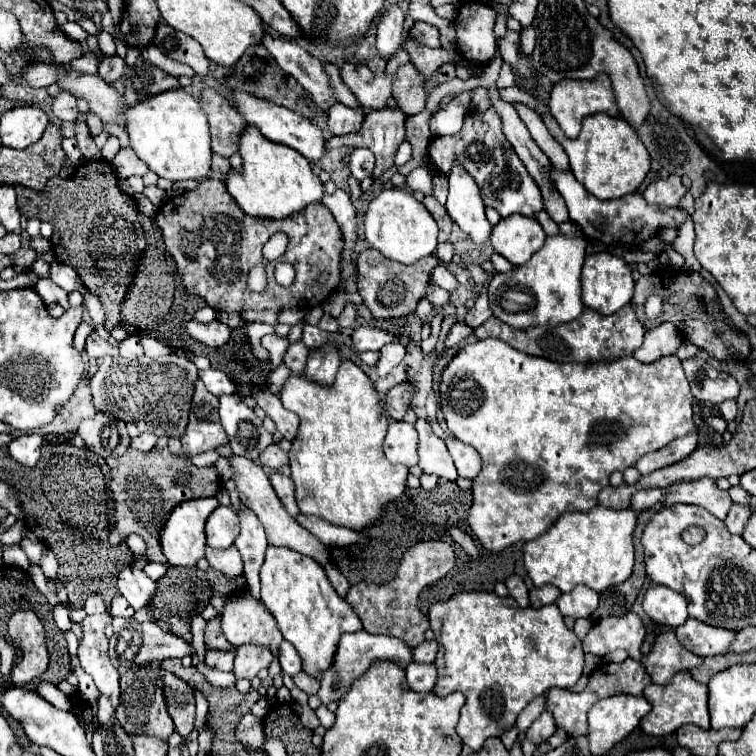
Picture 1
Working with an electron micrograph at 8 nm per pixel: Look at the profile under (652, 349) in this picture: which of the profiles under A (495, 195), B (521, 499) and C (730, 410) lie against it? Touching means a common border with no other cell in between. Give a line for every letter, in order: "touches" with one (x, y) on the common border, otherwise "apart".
A: apart
B: touches (653, 361)
C: apart

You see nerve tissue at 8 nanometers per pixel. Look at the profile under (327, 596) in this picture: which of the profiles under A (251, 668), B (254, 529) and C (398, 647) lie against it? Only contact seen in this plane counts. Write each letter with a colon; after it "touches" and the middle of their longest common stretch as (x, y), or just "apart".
A: apart
B: touches (259, 571)
C: touches (337, 649)

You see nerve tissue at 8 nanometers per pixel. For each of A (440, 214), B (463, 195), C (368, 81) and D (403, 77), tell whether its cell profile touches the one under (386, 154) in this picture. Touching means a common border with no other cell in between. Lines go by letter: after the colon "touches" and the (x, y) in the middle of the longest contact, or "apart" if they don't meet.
A: apart
B: apart
C: touches (376, 108)
D: touches (403, 111)

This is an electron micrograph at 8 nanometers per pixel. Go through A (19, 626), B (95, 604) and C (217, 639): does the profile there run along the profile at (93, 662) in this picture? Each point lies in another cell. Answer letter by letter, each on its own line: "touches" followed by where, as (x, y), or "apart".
A: apart
B: touches (97, 613)
C: apart

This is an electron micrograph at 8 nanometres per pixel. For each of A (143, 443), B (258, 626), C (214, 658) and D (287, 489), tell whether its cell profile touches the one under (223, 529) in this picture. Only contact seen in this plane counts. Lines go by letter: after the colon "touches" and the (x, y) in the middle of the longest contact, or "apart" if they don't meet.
A: apart
B: apart
C: apart
D: apart

